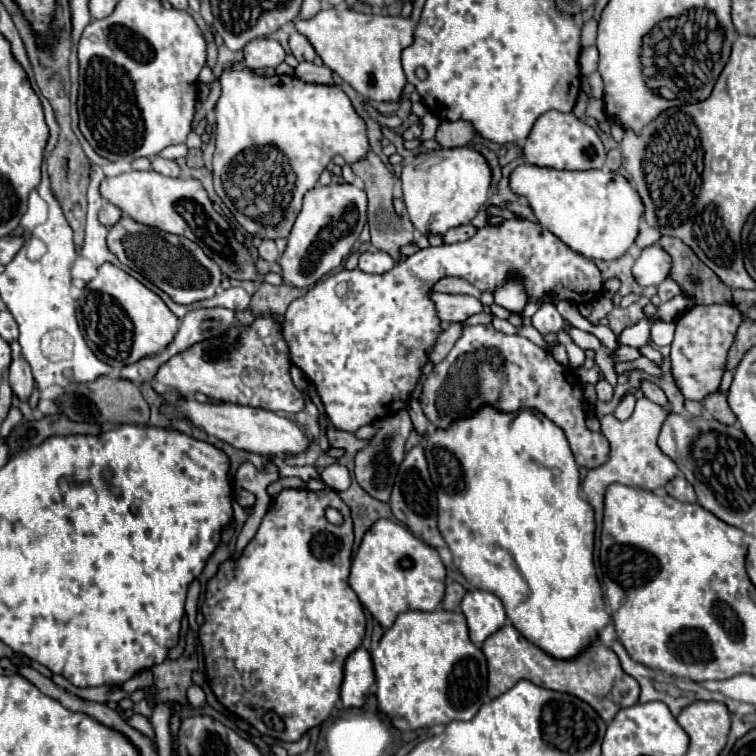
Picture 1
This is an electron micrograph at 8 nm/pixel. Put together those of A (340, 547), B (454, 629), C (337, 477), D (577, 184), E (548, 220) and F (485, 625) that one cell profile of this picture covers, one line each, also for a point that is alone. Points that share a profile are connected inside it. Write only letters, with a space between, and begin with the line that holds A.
A
B
C
D E
F

